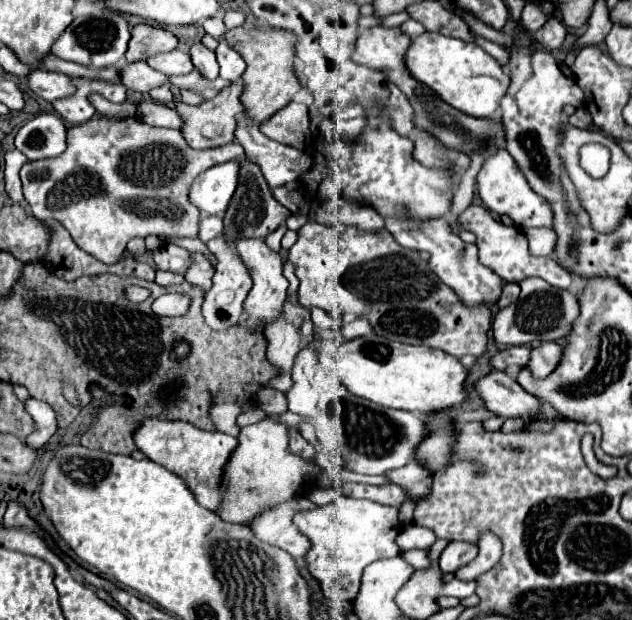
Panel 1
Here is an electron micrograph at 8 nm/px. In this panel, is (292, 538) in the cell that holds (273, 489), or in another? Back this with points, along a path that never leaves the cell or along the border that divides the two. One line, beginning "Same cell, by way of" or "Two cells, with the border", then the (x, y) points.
Two cells, with the border (254, 519), (261, 512), (273, 509), (276, 505), (289, 501), (291, 498), (297, 498), (297, 496), (302, 494)

